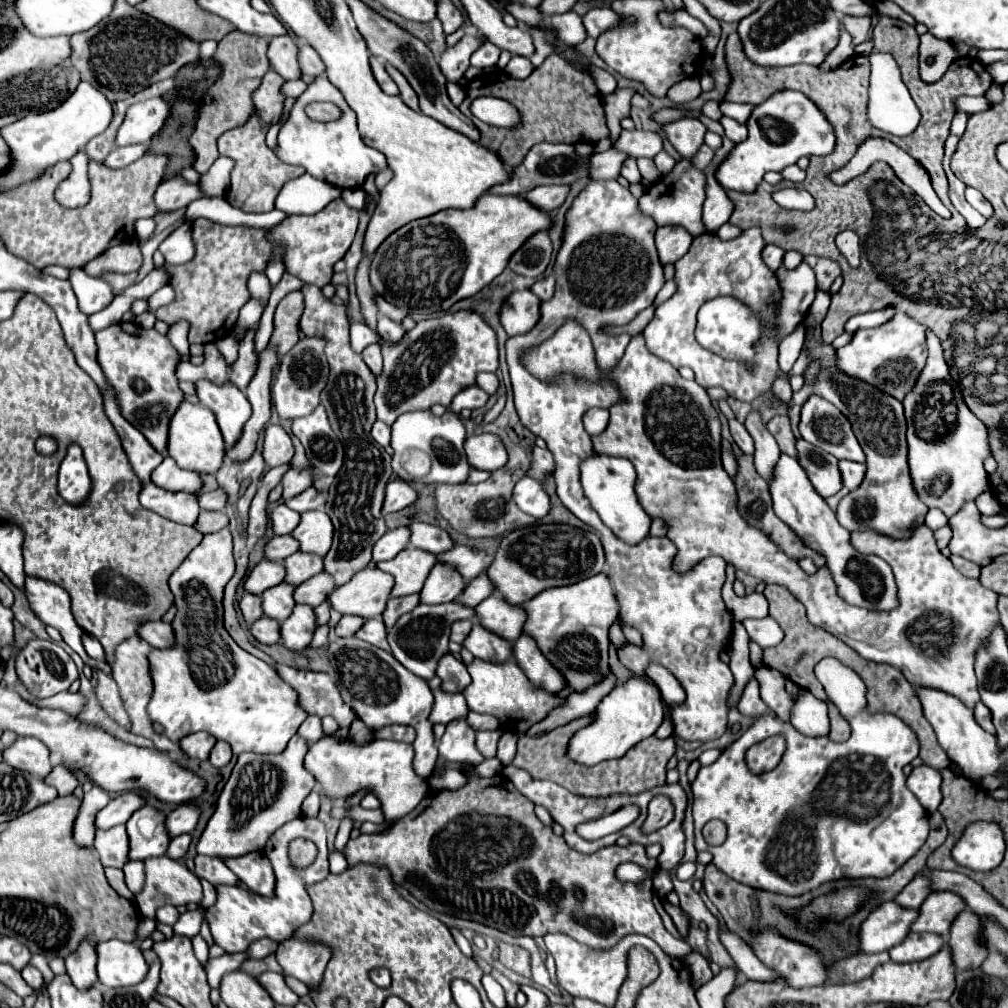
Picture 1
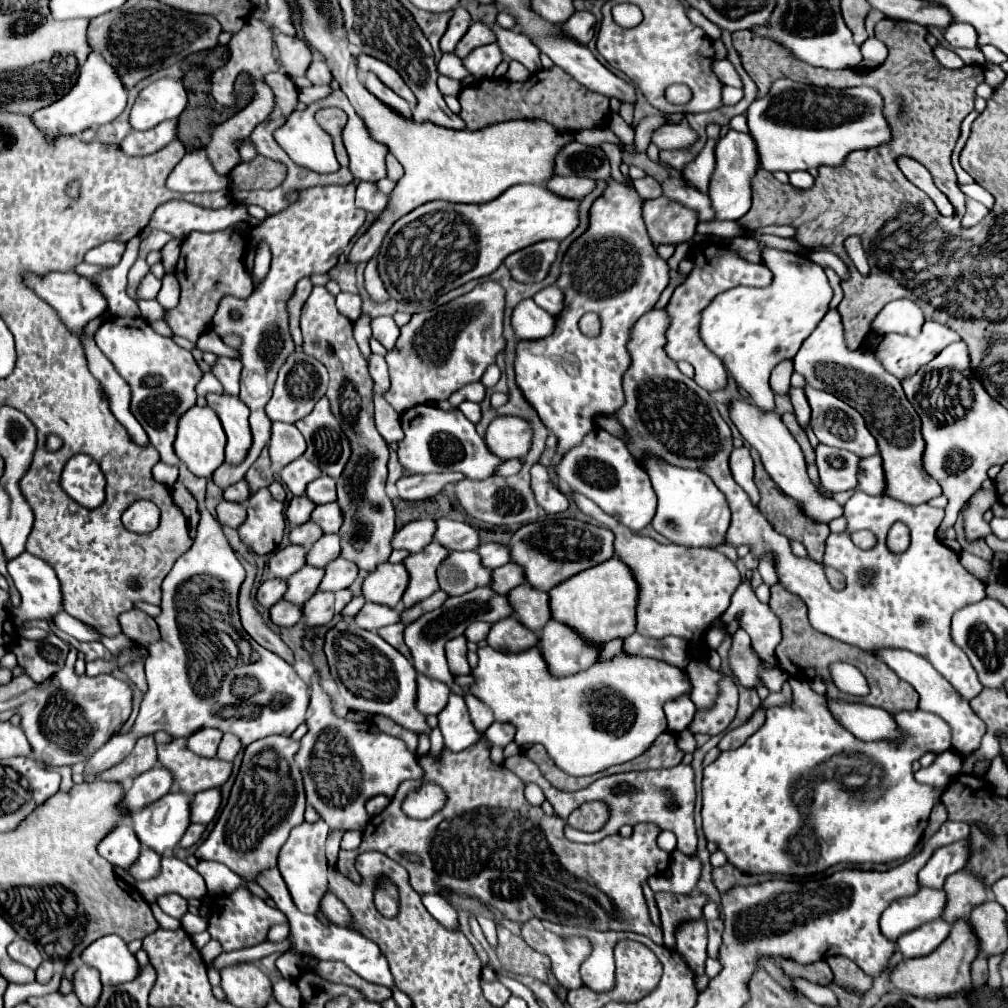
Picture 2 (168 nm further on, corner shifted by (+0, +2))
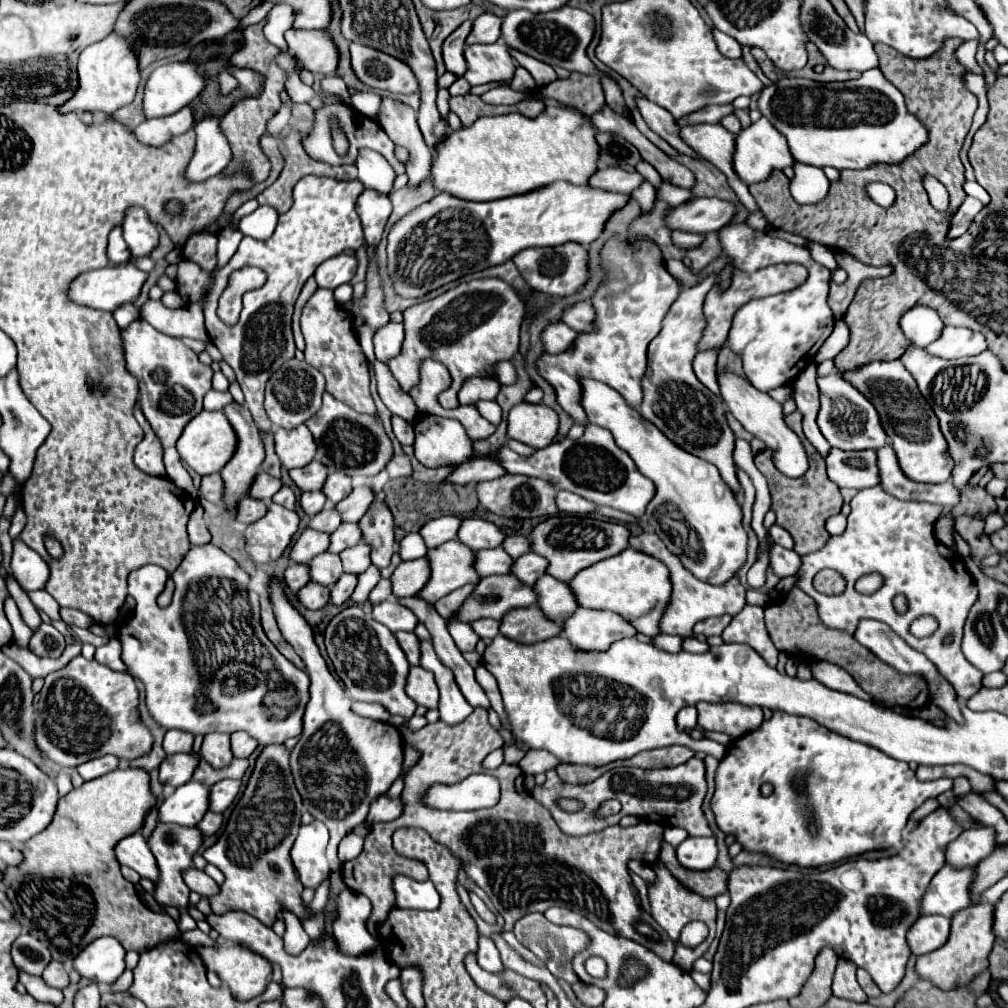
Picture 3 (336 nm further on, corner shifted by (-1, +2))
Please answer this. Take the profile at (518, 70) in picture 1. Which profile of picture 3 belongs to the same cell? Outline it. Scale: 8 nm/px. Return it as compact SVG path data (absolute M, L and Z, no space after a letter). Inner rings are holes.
M516 67L516 73L514 73L514 79L510 81L510 87L516 89L516 91L534 91L536 89L536 83L532 79L532 75L524 69L524 67Z

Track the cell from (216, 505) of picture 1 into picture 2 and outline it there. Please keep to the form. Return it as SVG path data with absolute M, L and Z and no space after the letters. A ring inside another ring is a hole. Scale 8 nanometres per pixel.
M239 481L239 483L231 485L231 487L227 487L227 489L223 491L223 499L225 499L225 501L233 501L233 503L245 503L245 501L249 499L247 483Z

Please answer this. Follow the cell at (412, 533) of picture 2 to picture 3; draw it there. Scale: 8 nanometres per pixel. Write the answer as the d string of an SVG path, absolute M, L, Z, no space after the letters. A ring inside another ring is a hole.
M452 515L438 517L438 519L430 521L430 523L426 523L420 529L420 535L424 537L428 549L434 549L434 547L440 547L442 543L446 543L450 539L456 539L460 523L462 523L460 517L452 517Z

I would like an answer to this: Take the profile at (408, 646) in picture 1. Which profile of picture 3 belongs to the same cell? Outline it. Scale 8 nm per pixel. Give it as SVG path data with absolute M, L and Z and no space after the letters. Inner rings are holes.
M490 575L484 577L476 591L464 601L454 619L472 621L480 615L492 615L492 619L502 619L510 609L532 607L538 603L538 593L534 587L522 583L516 575Z

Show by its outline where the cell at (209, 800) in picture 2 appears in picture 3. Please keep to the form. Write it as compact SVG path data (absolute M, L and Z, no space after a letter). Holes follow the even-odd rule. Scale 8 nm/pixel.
M224 779L218 781L216 785L212 785L210 789L210 811L220 811L224 813L232 801L236 799L236 795L240 793L240 779Z

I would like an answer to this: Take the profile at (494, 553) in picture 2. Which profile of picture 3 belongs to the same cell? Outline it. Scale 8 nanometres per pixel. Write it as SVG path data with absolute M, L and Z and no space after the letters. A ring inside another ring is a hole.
M512 535L512 537L506 537L506 541L504 541L502 547L504 547L514 559L518 559L520 555L524 555L524 553L530 551L530 545L532 545L532 541L530 541L528 537L524 537L524 535Z

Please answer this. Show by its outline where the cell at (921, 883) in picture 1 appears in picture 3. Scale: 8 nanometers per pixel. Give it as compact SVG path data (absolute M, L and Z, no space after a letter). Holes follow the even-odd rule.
M974 827L964 831L956 841L948 845L948 859L946 863L954 867L966 867L966 865L978 865L984 857L988 857L996 841L996 829L994 827Z

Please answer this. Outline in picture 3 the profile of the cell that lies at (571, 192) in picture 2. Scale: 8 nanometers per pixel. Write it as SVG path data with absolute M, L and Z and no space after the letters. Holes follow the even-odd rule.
M606 167L606 169L600 169L596 175L592 175L592 181L588 181L588 185L604 187L606 191L632 193L644 181L646 179L638 171L624 171L624 169L618 169L618 167Z

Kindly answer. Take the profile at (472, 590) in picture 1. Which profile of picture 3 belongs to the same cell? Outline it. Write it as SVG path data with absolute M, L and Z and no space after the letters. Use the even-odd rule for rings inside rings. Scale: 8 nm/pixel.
M530 551L528 555L522 555L516 559L516 567L512 567L512 573L518 579L524 579L524 583L534 585L546 573L546 567L548 567L548 561L542 555Z

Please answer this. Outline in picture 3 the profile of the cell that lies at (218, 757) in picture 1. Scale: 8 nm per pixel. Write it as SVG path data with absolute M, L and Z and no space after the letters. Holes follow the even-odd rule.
M244 731L232 733L232 753L234 753L234 757L250 757L256 747L258 747L258 741L252 739L248 733L244 733Z

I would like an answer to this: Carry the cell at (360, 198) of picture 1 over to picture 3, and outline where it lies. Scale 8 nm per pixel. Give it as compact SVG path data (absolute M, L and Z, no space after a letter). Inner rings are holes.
M366 189L356 201L356 211L362 221L366 243L380 243L386 221L392 213L390 199L374 193L372 189Z

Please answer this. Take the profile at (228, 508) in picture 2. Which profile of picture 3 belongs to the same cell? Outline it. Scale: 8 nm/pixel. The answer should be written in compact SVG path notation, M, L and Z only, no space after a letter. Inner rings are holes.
M246 497L238 503L238 511L236 511L236 519L244 521L244 523L254 523L258 519L262 519L266 515L266 503L254 497Z

